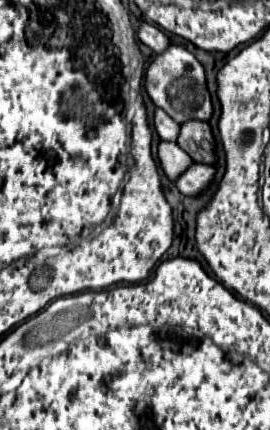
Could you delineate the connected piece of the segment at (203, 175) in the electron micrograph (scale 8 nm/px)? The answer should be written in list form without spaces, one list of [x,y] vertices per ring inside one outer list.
[[[194,162],[174,180],[174,186],[186,196],[194,196],[194,194],[198,194],[200,190],[204,190],[208,186],[214,172],[216,172],[214,166]]]

